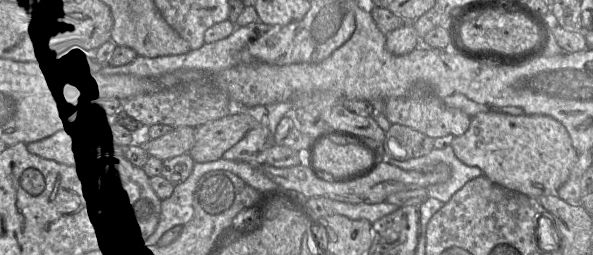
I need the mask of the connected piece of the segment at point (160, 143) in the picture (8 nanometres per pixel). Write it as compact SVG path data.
M183 126L155 139L146 137L146 148L150 155L166 160L183 153L189 153L195 143L195 128Z

